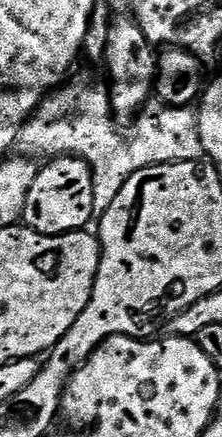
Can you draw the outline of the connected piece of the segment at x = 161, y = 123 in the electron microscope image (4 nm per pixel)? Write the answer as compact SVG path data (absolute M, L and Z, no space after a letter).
M74 82L63 85L43 98L34 115L22 126L18 133L16 150L19 155L31 160L53 160L56 158L82 158L94 173L94 209L101 212L116 200L116 192L124 188L128 176L149 166L176 164L177 162L201 162L206 158L206 149L200 140L198 115L188 106L163 106L154 100L142 107L129 127L130 135L125 138L118 129L119 123L110 107L110 92L98 82Z

